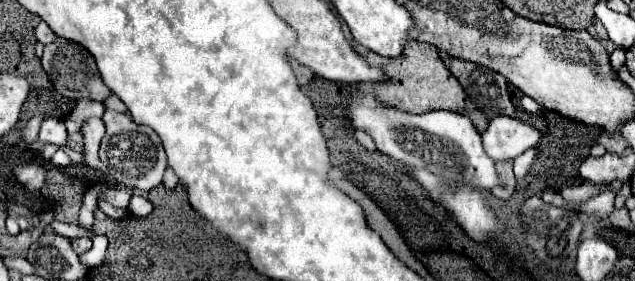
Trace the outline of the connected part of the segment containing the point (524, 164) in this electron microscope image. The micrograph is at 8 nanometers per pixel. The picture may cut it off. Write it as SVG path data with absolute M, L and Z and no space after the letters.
M528 149L524 155L516 157L516 161L514 161L514 175L516 175L518 185L524 185L524 179L526 179L526 175L528 175L530 167L532 167L532 161L534 161L536 153L538 153L536 149Z

